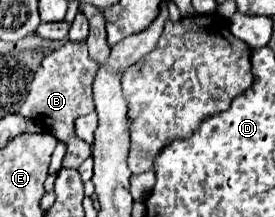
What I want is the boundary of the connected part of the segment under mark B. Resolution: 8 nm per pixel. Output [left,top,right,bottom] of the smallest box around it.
[18,41,98,169]

